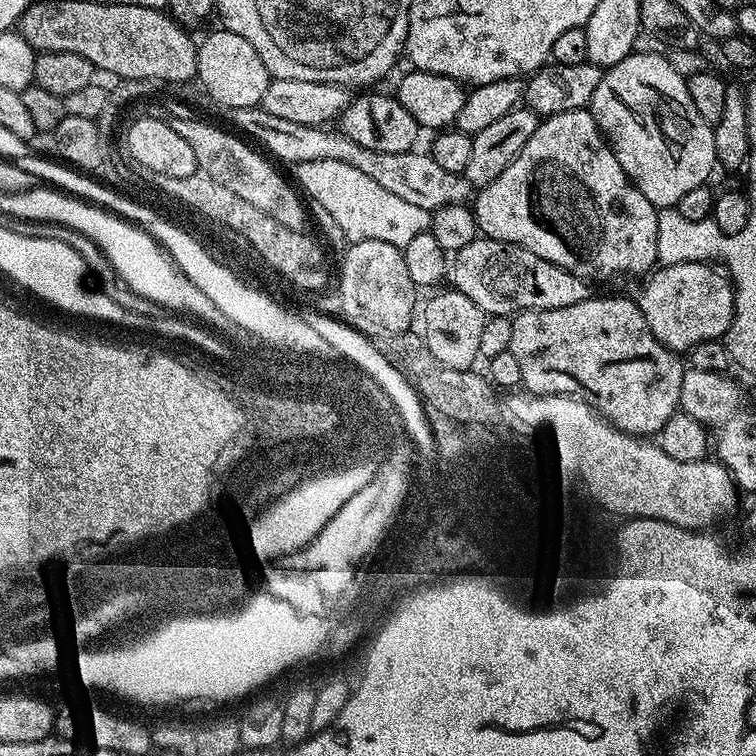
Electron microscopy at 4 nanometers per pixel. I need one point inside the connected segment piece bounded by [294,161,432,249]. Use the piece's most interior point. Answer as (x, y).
(362, 210)

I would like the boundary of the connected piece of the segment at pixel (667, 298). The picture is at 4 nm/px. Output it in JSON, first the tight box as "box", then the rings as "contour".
{"box":[638,263,736,354],"contour":[[[715,263],[665,264],[657,267],[644,282],[644,289],[638,295],[638,303],[646,318],[646,326],[650,326],[654,338],[658,338],[658,342],[662,342],[672,352],[688,354],[697,344],[727,337],[728,328],[736,313],[736,290],[732,287],[727,271],[721,270]]]}

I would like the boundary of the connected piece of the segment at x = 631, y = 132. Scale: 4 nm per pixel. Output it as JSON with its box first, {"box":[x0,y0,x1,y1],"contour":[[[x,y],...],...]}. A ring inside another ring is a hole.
{"box":[590,51,717,210],"contour":[[[634,51],[622,58],[622,62],[601,75],[590,111],[604,139],[612,147],[614,158],[618,158],[618,166],[622,166],[633,186],[658,210],[674,208],[685,194],[690,194],[690,190],[709,183],[708,175],[717,167],[713,125],[707,124],[702,114],[698,114],[690,98],[685,73],[674,70],[667,56]]]}

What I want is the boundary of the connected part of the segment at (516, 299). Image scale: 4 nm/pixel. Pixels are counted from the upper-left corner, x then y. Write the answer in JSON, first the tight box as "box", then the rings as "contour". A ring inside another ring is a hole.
{"box":[450,238,590,317],"contour":[[[477,238],[470,242],[470,246],[462,246],[462,250],[454,253],[450,260],[450,284],[455,291],[466,294],[466,298],[470,298],[470,302],[474,302],[474,306],[481,308],[488,316],[513,317],[518,312],[554,310],[574,306],[574,302],[582,302],[590,296],[586,281],[570,274],[565,268],[554,266],[546,262],[546,258],[538,258],[538,254],[530,254],[530,250],[517,244],[487,238]]]}

